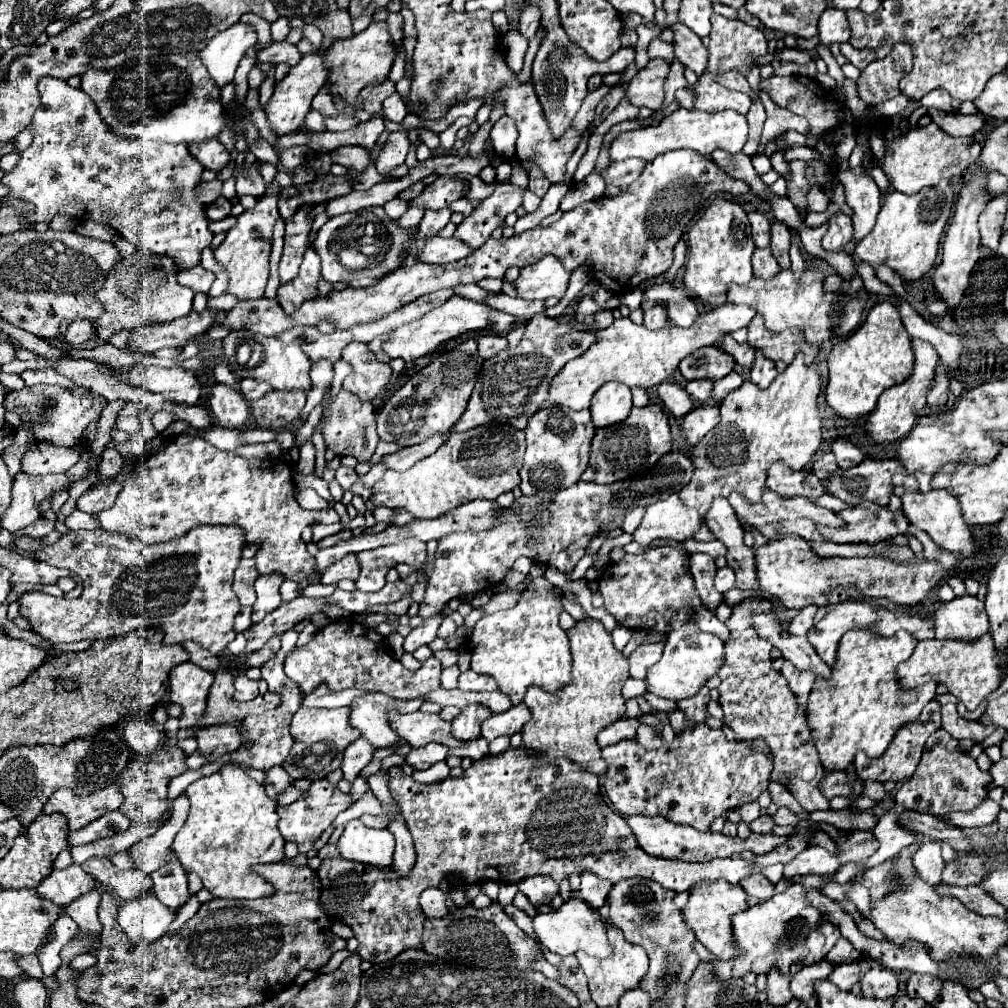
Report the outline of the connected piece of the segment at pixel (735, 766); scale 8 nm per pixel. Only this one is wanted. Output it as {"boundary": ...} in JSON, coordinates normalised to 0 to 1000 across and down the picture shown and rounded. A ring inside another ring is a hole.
{"boundary":[[[684,713],[680,715],[678,725],[672,727],[664,739],[642,745],[632,737],[632,733],[614,735],[608,741],[600,741],[596,749],[602,757],[598,779],[614,809],[656,809],[668,816],[686,818],[691,824],[703,824],[703,818],[719,805],[731,803],[737,797],[751,793],[761,783],[767,763],[767,755],[757,747],[745,745],[741,737],[725,737],[715,723],[705,723],[699,717],[688,717]]]}

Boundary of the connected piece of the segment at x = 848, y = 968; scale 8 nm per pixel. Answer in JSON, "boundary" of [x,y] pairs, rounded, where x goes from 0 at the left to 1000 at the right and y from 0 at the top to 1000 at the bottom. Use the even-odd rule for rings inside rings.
{"boundary":[[[846,953],[840,957],[828,959],[826,965],[822,967],[822,973],[826,973],[832,981],[842,983],[852,973],[852,967],[854,967],[854,953]]]}

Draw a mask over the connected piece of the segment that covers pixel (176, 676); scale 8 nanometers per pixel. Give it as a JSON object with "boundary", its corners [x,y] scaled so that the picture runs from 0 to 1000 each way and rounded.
{"boundary":[[[186,656],[170,664],[168,668],[168,695],[182,701],[180,717],[178,717],[178,733],[188,731],[186,723],[195,719],[207,689],[207,682],[211,680],[211,668],[199,664],[197,660]]]}

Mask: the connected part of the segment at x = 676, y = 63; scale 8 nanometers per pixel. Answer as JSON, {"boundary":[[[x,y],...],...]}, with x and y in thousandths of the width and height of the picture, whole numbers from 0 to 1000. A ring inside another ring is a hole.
{"boundary":[[[670,57],[668,63],[666,63],[666,72],[664,72],[664,76],[662,76],[662,84],[660,84],[660,92],[662,92],[660,106],[670,98],[670,90],[680,87],[680,84],[682,84],[678,70],[680,70],[680,64]]]}

